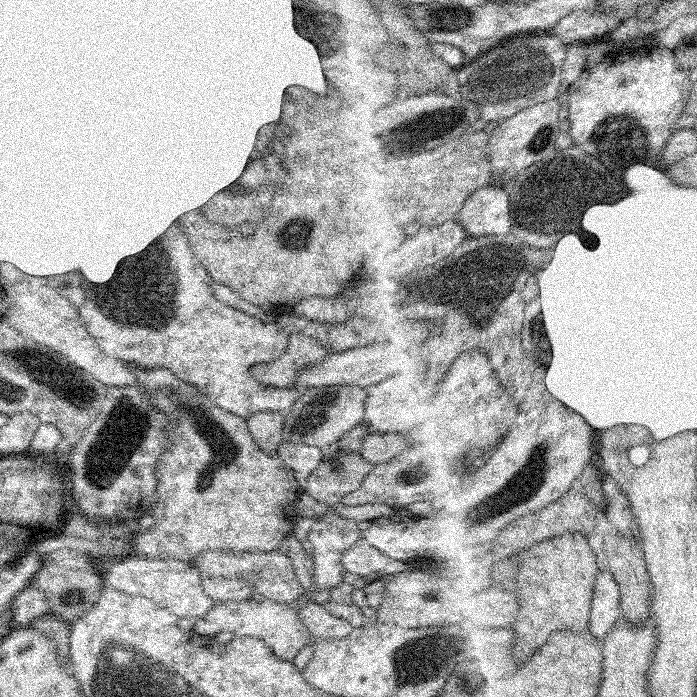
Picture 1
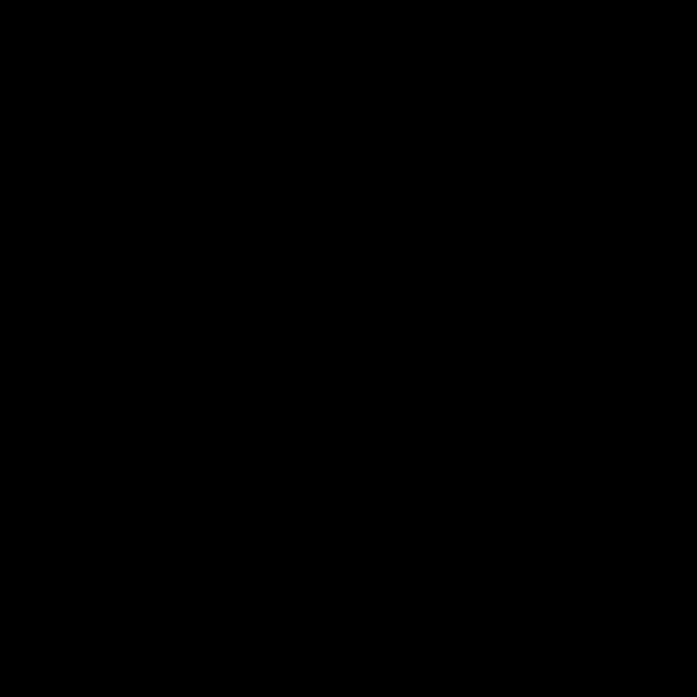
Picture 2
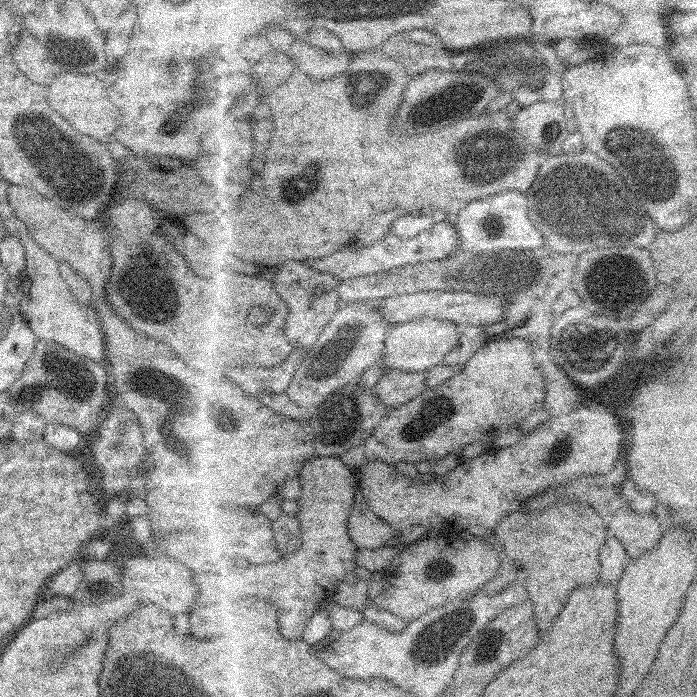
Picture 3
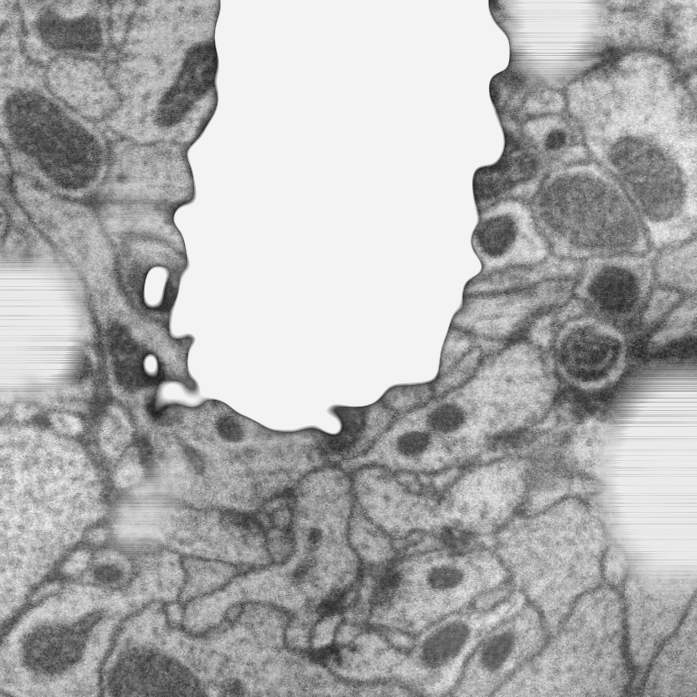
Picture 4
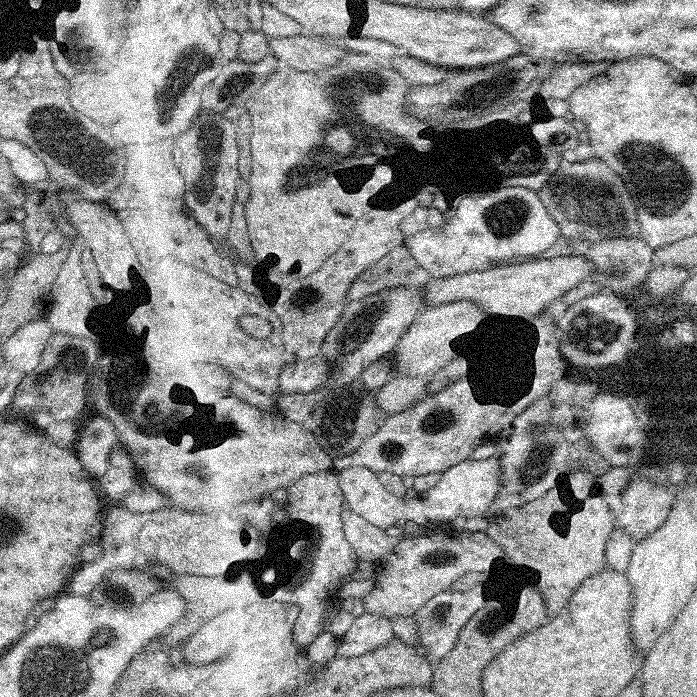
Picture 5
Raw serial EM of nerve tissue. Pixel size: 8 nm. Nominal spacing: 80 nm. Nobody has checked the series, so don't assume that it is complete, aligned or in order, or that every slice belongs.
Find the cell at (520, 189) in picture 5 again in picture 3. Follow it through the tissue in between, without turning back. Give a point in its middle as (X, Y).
(500, 222)

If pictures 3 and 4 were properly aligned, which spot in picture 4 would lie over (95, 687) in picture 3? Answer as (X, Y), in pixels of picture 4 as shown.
(95, 675)

